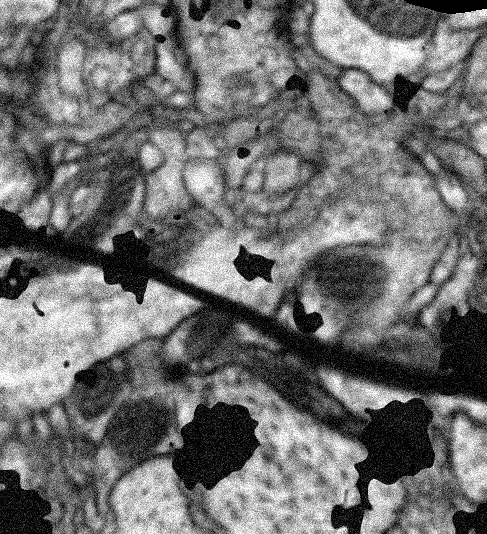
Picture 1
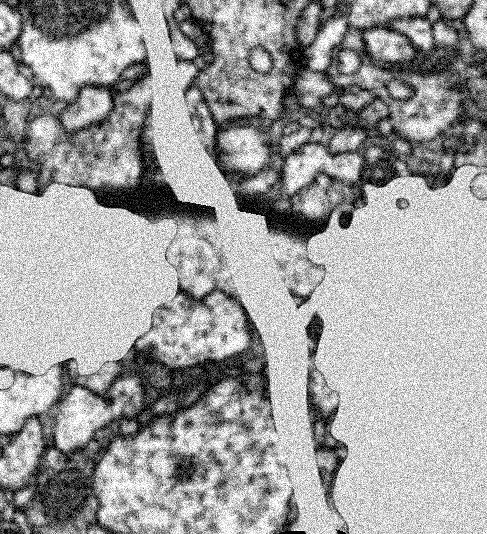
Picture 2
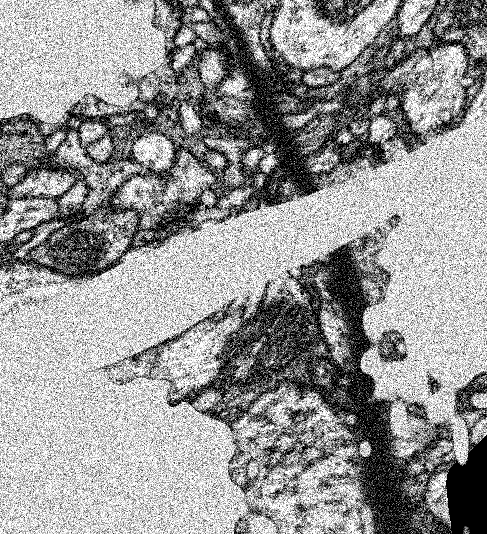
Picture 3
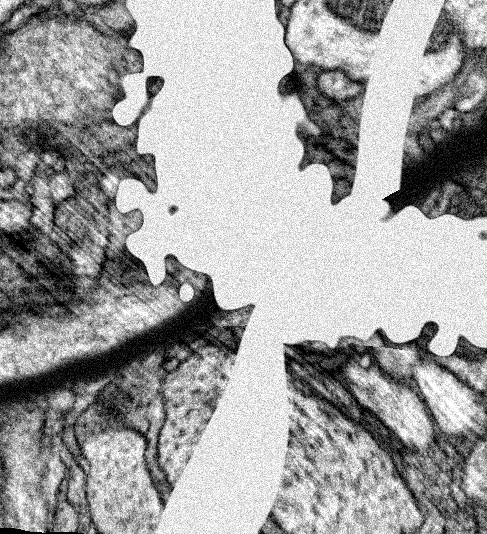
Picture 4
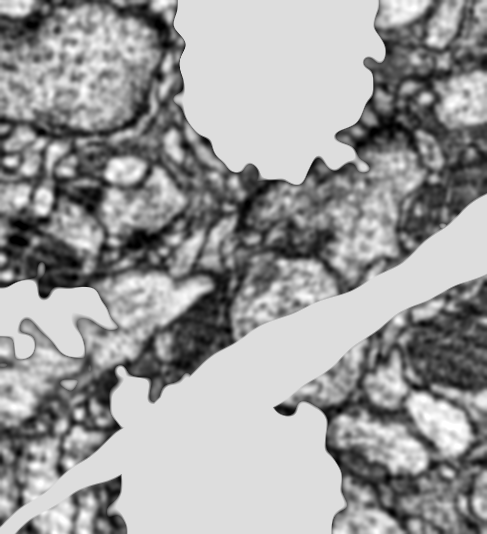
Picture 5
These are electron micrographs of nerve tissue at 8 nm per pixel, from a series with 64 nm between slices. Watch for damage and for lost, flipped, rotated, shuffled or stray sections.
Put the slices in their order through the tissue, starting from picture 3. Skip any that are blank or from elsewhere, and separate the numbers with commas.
3, 5, 4, 1, 2

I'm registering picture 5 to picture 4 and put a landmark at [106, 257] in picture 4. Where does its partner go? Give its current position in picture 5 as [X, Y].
[106, 234]

